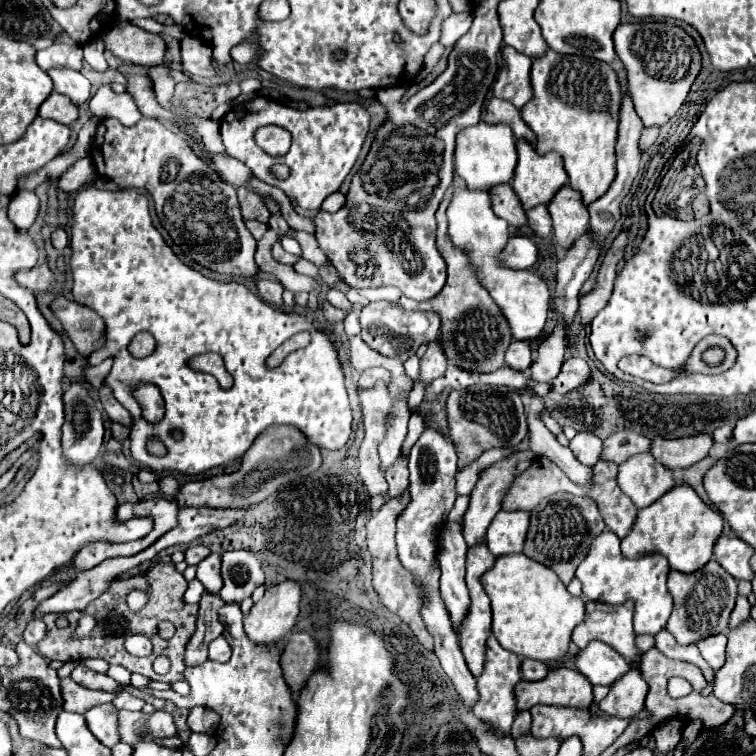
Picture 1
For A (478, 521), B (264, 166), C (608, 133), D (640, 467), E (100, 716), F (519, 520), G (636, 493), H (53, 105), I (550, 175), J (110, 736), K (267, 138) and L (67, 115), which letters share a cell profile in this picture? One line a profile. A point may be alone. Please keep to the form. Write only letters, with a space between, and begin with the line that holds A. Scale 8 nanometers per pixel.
A
B
C
D G
E J
F
H L
I
K

